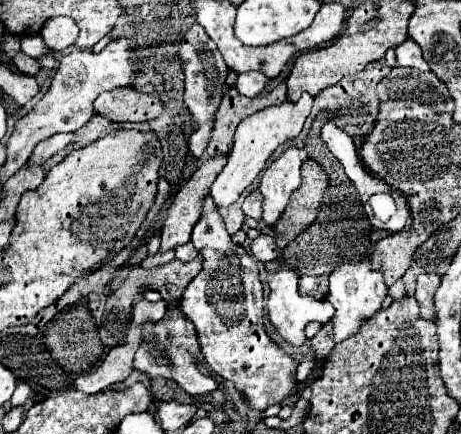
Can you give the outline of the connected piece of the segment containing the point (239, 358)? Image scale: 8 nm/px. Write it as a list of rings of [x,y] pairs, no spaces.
[[[207,195],[203,201],[203,213],[193,227],[191,241],[205,259],[203,259],[201,273],[185,287],[179,309],[183,311],[185,319],[189,319],[195,325],[197,341],[205,363],[215,375],[231,381],[235,389],[245,397],[251,409],[263,411],[271,405],[281,405],[293,395],[293,387],[297,385],[297,361],[269,337],[263,323],[263,287],[259,281],[259,267],[241,245],[235,245],[231,241],[211,195]]]

